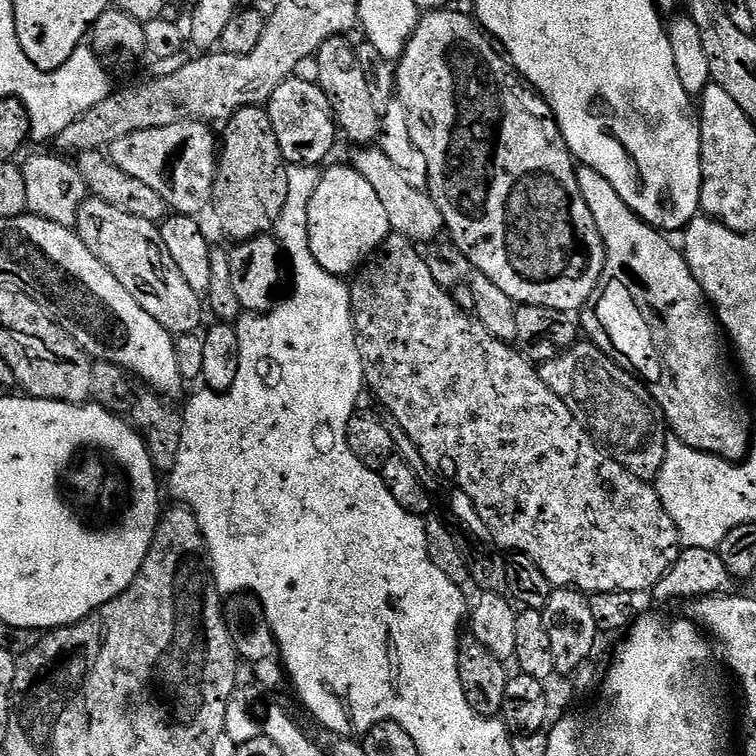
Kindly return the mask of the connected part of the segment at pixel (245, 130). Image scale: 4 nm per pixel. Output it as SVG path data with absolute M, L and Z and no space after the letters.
M263 107L243 108L227 121L218 152L216 181L212 187L211 207L232 242L250 240L273 231L280 215L288 207L288 171L274 126Z

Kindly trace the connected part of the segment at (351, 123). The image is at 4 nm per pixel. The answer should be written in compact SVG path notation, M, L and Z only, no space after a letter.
M347 35L331 36L317 50L314 57L317 72L314 73L321 90L328 95L332 103L332 111L336 113L336 123L339 131L344 132L360 146L368 146L379 137L381 109L377 108L372 97L372 81L357 49L352 48Z

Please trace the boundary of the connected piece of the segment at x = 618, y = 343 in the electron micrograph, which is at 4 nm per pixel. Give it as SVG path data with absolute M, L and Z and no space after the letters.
M580 166L576 169L576 177L582 198L586 198L590 214L594 214L594 222L604 239L604 281L594 305L596 320L612 343L611 351L617 357L625 356L620 358L629 365L645 364L649 374L656 376L656 385L653 383L650 391L675 439L691 448L723 456L725 460L743 460L753 443L752 416L740 397L740 388L731 376L732 368L724 357L725 341L717 317L700 284L692 276L690 266L684 261L683 251L677 245L675 248L665 233L647 224L641 216L636 216L634 210L622 202L618 190L614 190L614 186L610 186L598 170Z

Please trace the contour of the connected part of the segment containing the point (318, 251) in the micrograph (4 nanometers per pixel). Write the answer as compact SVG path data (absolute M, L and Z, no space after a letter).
M336 164L327 168L308 196L308 248L324 270L348 278L384 243L392 227L374 186L356 167Z

